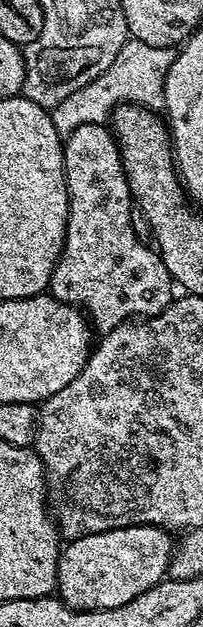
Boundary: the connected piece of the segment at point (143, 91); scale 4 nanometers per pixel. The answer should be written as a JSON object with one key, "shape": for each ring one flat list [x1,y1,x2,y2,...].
{"shape":[[133,39,126,40,124,47,120,47,120,51,116,54,116,59,112,59,112,67,108,67,108,71,96,75,92,83,84,83,80,91,72,91,72,95,68,95,64,103,49,110,56,131,65,135,76,131,76,127,84,127,84,123,93,121,97,125,106,125,111,112,122,104,140,105,155,111,161,110,164,83,175,56,175,50,171,47,160,47]]}

